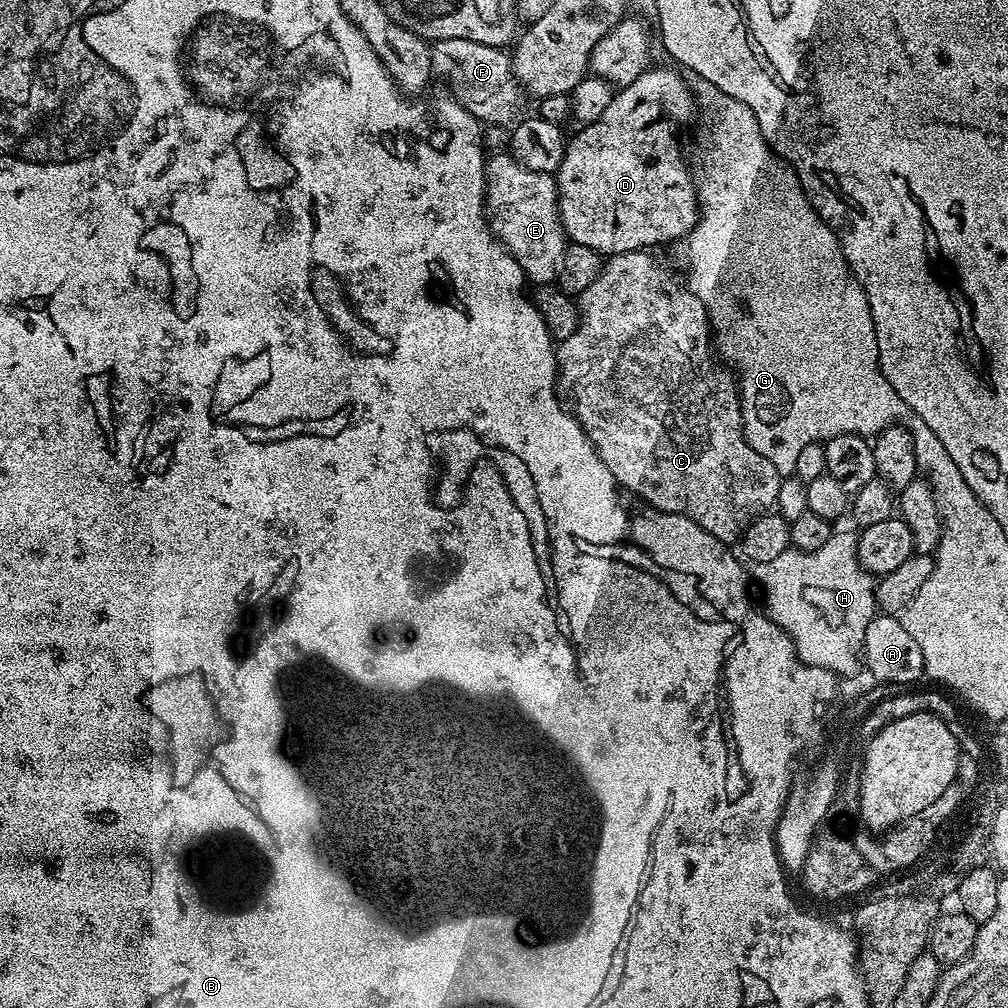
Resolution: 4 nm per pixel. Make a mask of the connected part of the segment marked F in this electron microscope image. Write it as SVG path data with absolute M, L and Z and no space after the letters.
M466 38L437 40L431 45L430 49L432 52L433 73L437 77L441 76L448 83L449 89L447 88L447 91L459 104L463 104L465 110L470 114L474 114L477 120L485 125L508 123L508 125L511 125L521 115L519 112L524 108L526 93L516 75L512 73L512 57L505 49L482 46L482 42L470 42Z

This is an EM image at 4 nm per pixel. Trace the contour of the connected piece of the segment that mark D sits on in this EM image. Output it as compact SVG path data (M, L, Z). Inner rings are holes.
M649 67L647 72L644 72L638 78L634 78L634 82L630 82L630 86L619 89L619 91L613 95L610 106L606 106L606 110L602 113L602 118L598 118L594 122L583 125L583 127L579 129L580 133L578 133L573 140L571 137L571 139L565 143L562 166L554 175L556 177L558 203L560 205L560 221L564 227L565 237L567 237L571 243L577 244L578 246L590 246L590 250L594 250L600 253L601 257L607 258L614 254L652 250L655 249L655 244L666 244L670 240L680 239L681 241L692 231L698 219L696 186L693 173L690 171L690 164L684 161L684 152L680 149L680 128L686 127L691 120L693 123L698 109L696 107L696 98L690 84L687 84L687 82L679 76L681 73L677 71L675 67L672 68Z

